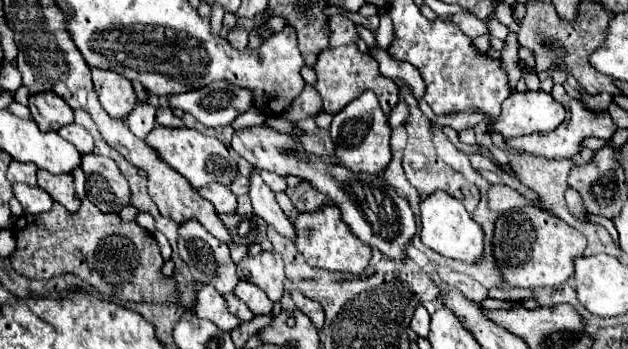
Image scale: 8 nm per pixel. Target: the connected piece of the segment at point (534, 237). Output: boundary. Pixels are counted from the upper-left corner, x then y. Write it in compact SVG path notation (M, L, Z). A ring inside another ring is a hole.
M525 204L521 208L507 210L497 218L493 246L507 286L537 288L567 282L573 276L573 260L583 256L587 238L555 214Z

